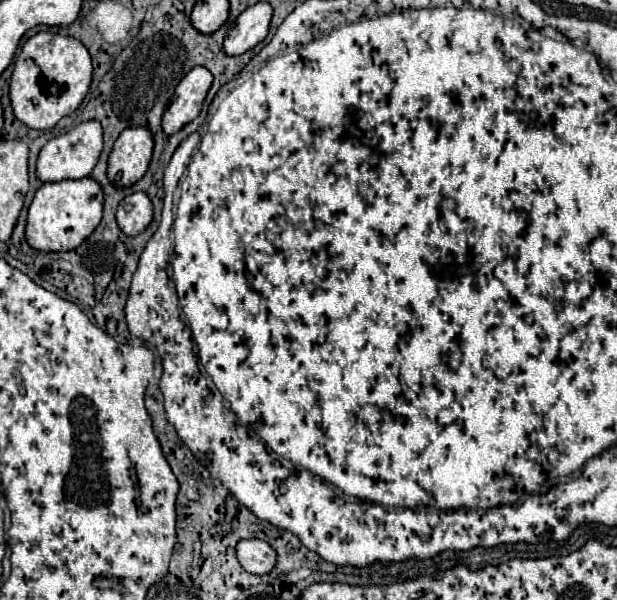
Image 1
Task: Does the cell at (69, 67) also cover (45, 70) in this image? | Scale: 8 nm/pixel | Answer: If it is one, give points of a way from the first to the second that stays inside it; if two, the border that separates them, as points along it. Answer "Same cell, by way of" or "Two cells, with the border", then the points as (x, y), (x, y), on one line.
Same cell, by way of (72, 71)

